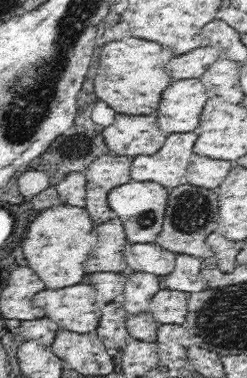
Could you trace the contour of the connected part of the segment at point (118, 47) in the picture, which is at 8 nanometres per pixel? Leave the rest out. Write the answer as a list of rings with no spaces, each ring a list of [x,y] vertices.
[[[140,38],[114,40],[102,48],[98,60],[98,72],[94,78],[94,93],[99,101],[110,106],[116,113],[132,116],[156,114],[164,88],[172,84],[164,66],[172,58],[172,52],[158,42]]]

